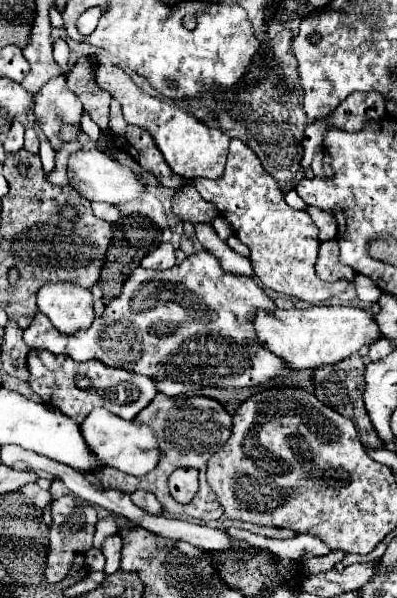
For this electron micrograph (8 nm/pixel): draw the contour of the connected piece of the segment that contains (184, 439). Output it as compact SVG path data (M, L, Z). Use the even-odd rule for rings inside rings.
M158 393L152 399L152 403L138 413L136 421L142 421L142 423L152 425L156 429L156 435L160 439L160 449L162 449L162 459L160 459L158 467L142 477L126 475L116 469L102 469L96 473L96 477L102 481L102 487L104 489L118 489L122 493L134 493L138 489L144 489L144 491L150 491L156 495L156 499L160 501L160 505L166 513L188 515L188 517L202 519L202 521L220 519L224 509L218 503L218 499L214 497L214 491L210 489L210 485L206 481L206 461L210 459L210 455L214 455L218 449L222 449L222 445L230 437L232 415L228 415L226 409L218 401L208 399L208 397L180 399L180 397L166 397L166 395ZM178 467L196 467L200 471L200 491L196 493L196 497L190 505L176 503L168 493L168 477Z

